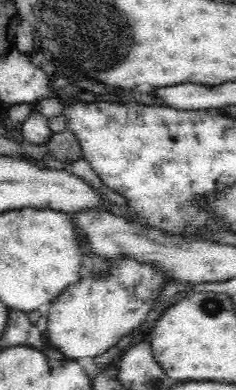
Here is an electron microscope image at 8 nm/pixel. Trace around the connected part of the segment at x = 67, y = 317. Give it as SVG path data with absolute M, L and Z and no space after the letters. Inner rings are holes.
M130 258L111 260L111 268L103 276L84 273L80 281L69 285L51 303L44 344L62 353L66 362L106 353L121 337L138 329L148 319L157 303L158 289L168 279L162 270Z

